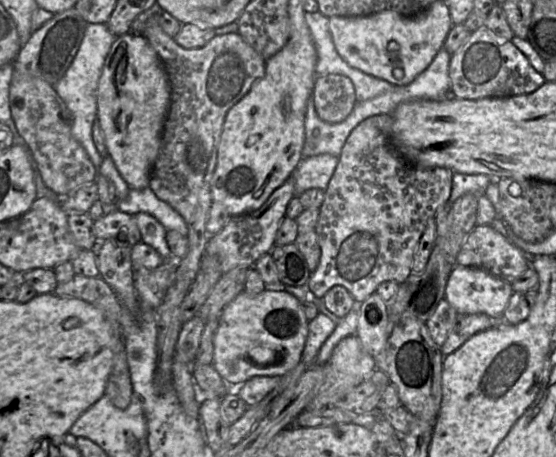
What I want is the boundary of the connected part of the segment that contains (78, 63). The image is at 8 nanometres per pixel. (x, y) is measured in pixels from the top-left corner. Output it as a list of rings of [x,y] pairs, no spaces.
[[[88,23],[83,40],[64,76],[53,86],[73,116],[72,135],[84,147],[90,160],[98,169],[103,157],[95,146],[92,127],[97,119],[97,89],[105,58],[116,36],[106,24]]]

